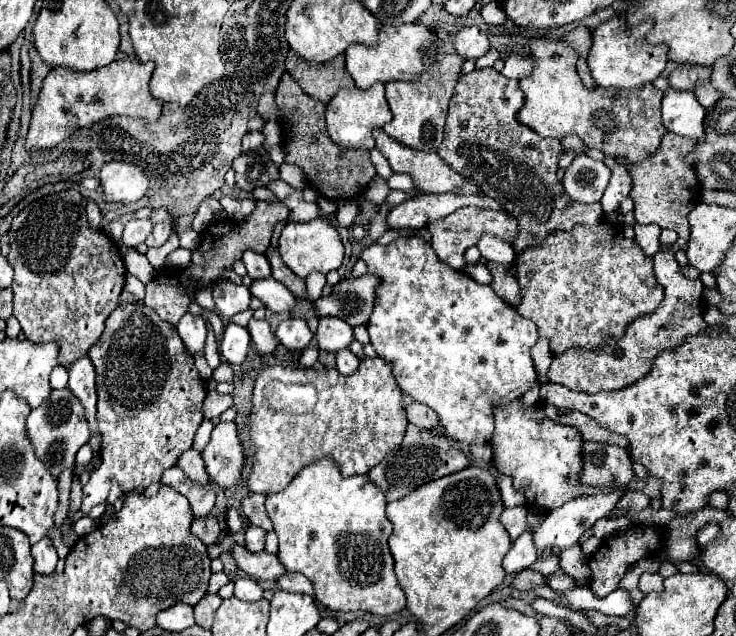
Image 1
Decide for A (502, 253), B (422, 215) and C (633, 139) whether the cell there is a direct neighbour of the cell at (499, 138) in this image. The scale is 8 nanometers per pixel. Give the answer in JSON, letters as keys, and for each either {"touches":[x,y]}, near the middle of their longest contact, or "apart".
{"A":{"touches":[514,249]},"B":{"touches":[494,199]},"C":{"touches":[528,125]}}

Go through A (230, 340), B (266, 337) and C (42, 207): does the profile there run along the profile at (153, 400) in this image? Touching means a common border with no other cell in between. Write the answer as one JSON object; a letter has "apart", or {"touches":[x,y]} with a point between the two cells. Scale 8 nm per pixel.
{"A":"apart","B":"apart","C":{"touches":[103,328]}}

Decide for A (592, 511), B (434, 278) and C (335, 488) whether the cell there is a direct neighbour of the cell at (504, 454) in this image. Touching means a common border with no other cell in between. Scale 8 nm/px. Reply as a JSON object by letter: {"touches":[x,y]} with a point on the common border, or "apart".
{"A":{"touches":[580,496]},"B":{"touches":[493,416]},"C":"apart"}

